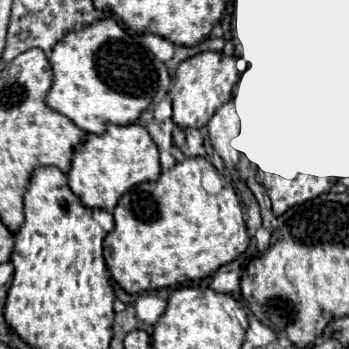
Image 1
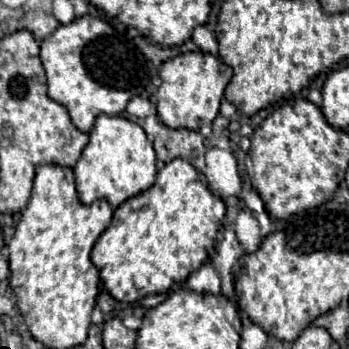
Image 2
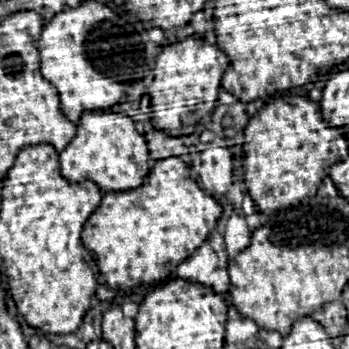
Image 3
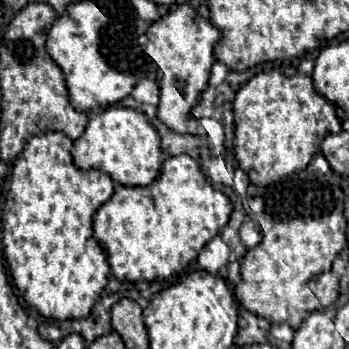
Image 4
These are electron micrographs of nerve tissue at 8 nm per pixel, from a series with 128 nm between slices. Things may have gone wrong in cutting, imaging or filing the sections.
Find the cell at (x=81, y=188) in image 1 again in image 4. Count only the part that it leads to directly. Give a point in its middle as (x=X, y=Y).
(x=120, y=140)

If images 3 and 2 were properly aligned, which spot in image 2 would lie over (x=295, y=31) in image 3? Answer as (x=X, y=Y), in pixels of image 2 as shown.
(x=291, y=33)

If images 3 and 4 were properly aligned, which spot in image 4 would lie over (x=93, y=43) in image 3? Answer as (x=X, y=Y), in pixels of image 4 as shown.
(x=103, y=39)

